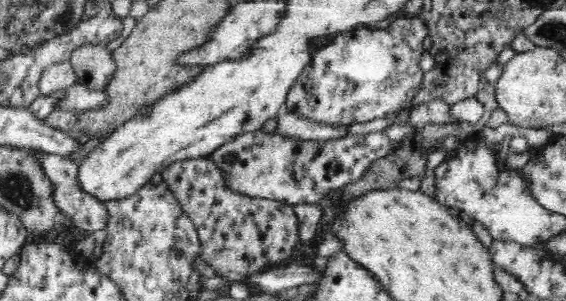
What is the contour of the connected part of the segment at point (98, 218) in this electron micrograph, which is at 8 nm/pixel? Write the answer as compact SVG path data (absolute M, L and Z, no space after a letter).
M32 149L32 157L40 163L42 172L52 183L52 201L58 207L61 216L66 215L70 221L71 228L86 230L89 234L96 230L104 230L109 223L109 212L107 206L100 198L90 194L85 188L79 185L78 164L68 159L68 156L60 156L52 152L42 152Z

